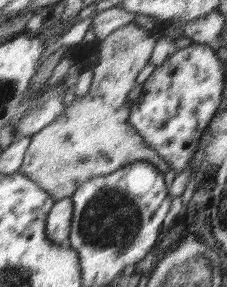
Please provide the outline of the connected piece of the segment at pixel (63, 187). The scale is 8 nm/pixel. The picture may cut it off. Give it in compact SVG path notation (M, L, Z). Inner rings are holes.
M136 23L121 26L102 39L98 61L93 68L91 90L84 97L75 97L62 115L32 135L18 172L34 179L56 200L71 198L83 182L92 177L114 173L138 161L152 163L165 172L167 162L131 125L130 104L126 104L126 96L134 88L134 80L146 66L157 40L152 38L150 30L144 30Z

